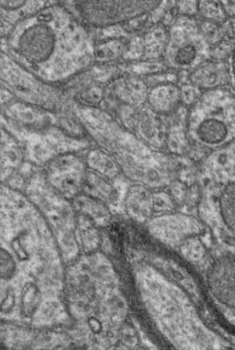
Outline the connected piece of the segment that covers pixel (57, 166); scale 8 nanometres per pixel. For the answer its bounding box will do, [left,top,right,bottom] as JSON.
[44,154,88,200]

